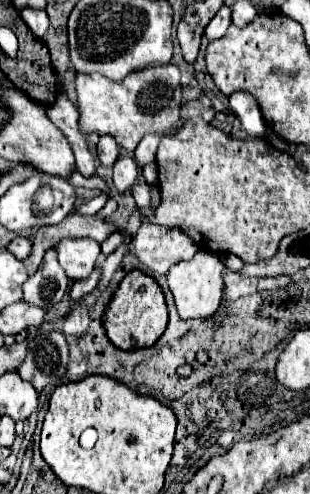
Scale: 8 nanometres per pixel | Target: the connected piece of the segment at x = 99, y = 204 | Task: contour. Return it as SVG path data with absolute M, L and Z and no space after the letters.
M101 193L96 198L82 205L79 209L77 209L77 212L80 214L88 214L88 215L96 214L105 205L107 200L108 197L105 194Z

